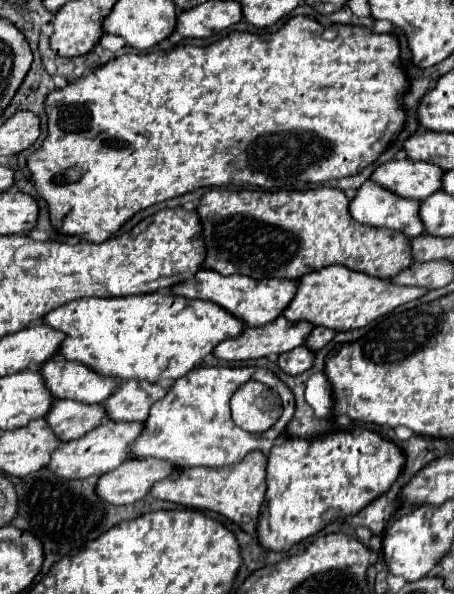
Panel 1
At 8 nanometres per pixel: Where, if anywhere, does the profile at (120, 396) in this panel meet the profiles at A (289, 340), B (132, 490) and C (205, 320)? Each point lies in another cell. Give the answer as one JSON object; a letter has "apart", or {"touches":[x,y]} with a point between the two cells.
{"A":"apart","B":"apart","C":{"touches":[141,379]}}

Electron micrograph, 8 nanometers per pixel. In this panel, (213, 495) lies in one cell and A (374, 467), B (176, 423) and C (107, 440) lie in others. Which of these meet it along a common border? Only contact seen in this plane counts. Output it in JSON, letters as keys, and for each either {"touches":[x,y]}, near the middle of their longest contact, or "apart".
{"A":{"touches":[264,495]},"B":{"touches":[220,466]},"C":"apart"}

